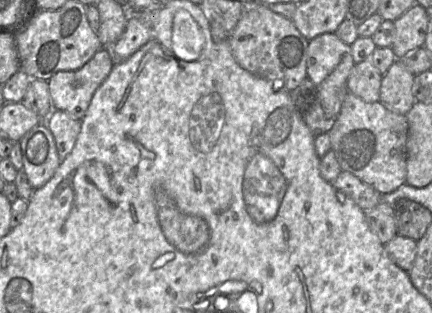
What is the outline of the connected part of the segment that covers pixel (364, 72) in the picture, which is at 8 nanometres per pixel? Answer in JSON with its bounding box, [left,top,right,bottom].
[346,59,382,102]

